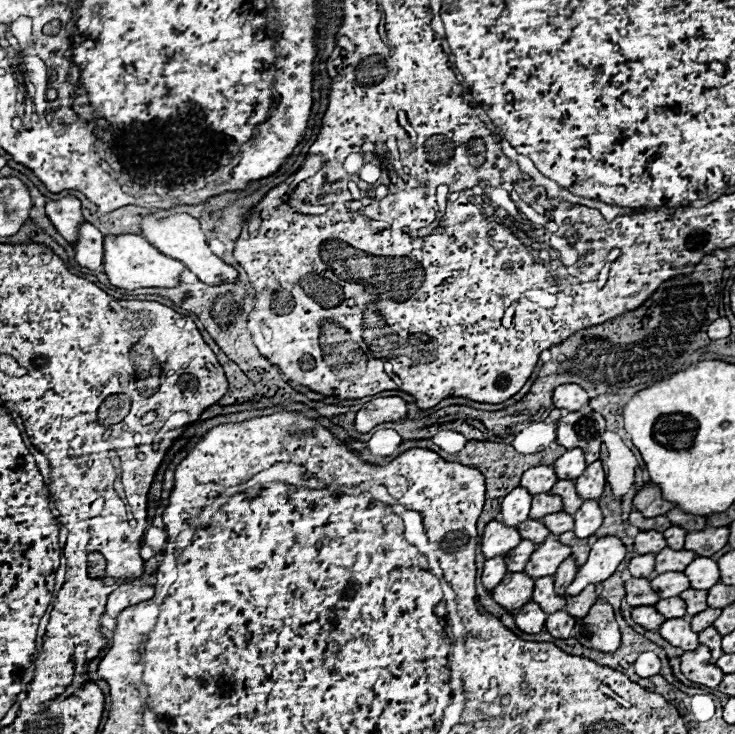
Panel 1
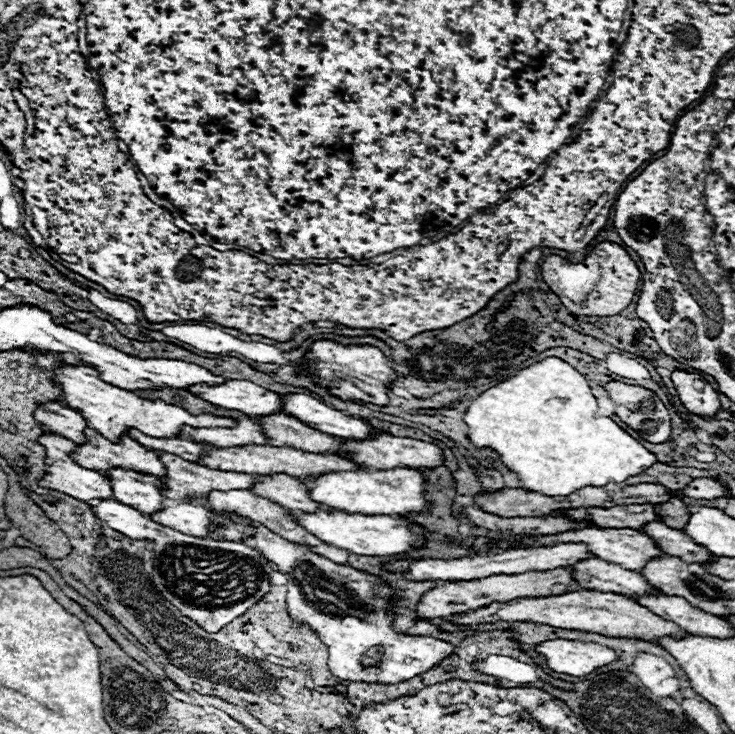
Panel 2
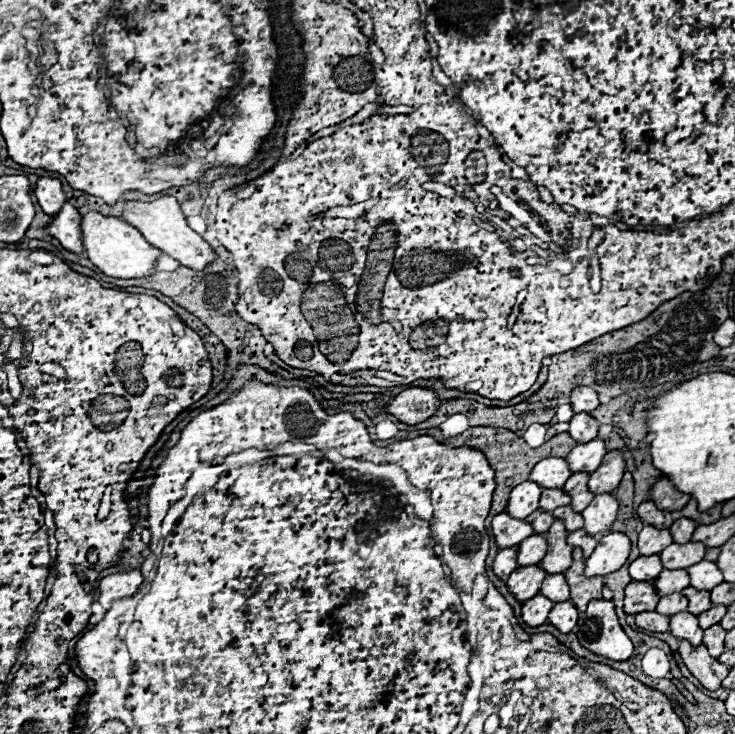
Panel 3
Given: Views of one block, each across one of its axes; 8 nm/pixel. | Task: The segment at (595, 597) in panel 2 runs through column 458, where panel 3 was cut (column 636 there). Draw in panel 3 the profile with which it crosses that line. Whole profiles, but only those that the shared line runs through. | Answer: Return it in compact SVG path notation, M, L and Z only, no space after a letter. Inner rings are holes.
M640 612L640 614L636 614L636 624L644 630L650 630L650 632L666 632L668 622L670 622L670 618L662 616L658 612Z

